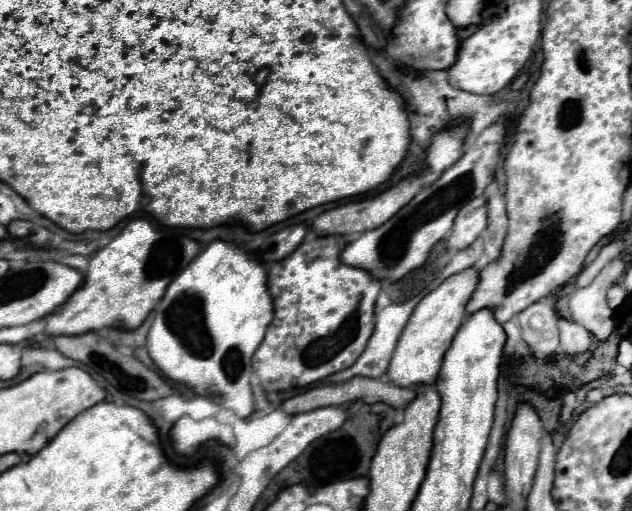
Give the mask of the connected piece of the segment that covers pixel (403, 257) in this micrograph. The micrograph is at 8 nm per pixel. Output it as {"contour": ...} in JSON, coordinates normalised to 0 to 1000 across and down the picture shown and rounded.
{"contour":[[[804,235],[772,247],[756,266],[756,282],[750,294],[737,294],[728,305],[725,321],[706,329],[706,337],[699,337],[699,344],[693,344],[693,352],[687,352],[680,368],[668,368],[668,376],[661,376],[661,384],[655,384],[655,391],[649,391],[642,407],[633,407],[611,438],[551,466],[538,493],[538,509],[547,521],[585,532],[585,540],[592,540],[592,548],[601,552],[630,552],[649,528],[665,524],[674,513],[680,489],[699,466],[709,462],[725,411],[741,391],[763,384],[769,364],[775,360],[785,321],[791,313],[791,286],[797,278],[801,243]]]}

